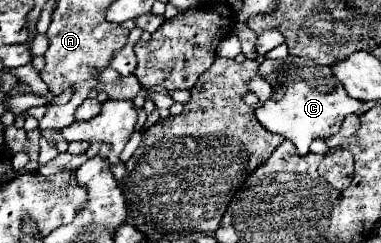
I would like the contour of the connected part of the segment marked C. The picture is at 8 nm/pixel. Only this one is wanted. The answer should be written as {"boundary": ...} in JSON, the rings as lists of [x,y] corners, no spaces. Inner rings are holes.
{"boundary":[[[292,57],[286,59],[264,59],[260,63],[258,73],[262,77],[270,79],[270,85],[280,85],[286,89],[282,99],[268,99],[256,109],[256,117],[260,125],[272,133],[284,135],[284,139],[292,141],[298,147],[300,155],[308,153],[308,147],[314,139],[330,139],[340,129],[342,121],[350,113],[358,113],[362,103],[358,99],[348,97],[340,81],[332,75],[330,67],[316,65],[310,59],[304,57]]]}

